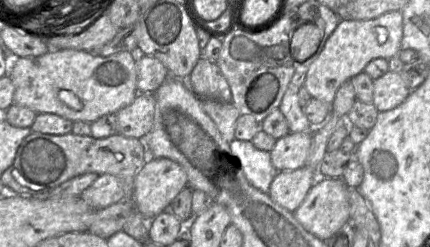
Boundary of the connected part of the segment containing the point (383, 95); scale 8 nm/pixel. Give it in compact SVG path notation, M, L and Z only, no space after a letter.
M388 71L373 81L373 104L379 112L391 110L403 103L411 90L400 73Z

